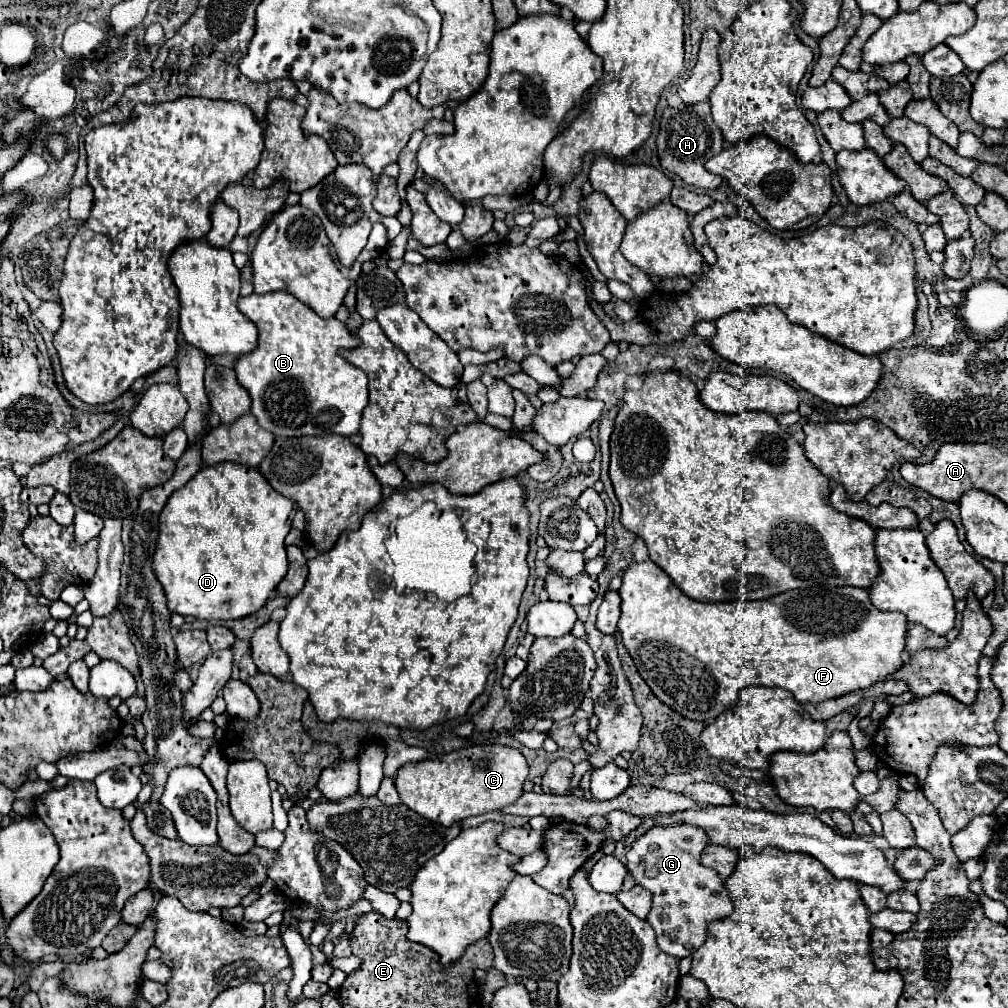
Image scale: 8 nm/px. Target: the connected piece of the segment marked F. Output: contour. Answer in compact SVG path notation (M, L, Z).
M634 562L622 576L622 616L618 630L638 672L652 692L672 710L688 720L714 722L718 714L732 708L746 686L784 688L800 704L820 704L848 692L866 690L888 678L902 666L908 620L900 612L882 612L872 606L868 590L828 588L790 590L756 602L704 604L682 594L662 568L654 562Z

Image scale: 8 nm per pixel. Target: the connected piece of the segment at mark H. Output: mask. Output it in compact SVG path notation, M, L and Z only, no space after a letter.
M698 102L698 104L682 104L680 108L666 108L660 124L660 136L656 140L658 158L664 170L680 176L686 184L700 186L700 188L718 188L722 184L722 178L716 174L710 174L704 164L708 158L720 154L724 150L724 138L720 128L712 120L710 104Z

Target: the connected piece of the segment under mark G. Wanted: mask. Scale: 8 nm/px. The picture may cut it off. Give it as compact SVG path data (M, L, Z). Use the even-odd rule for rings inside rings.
M692 824L654 826L640 836L628 850L628 872L634 880L652 892L652 910L648 922L656 930L656 942L662 952L686 958L694 954L706 940L710 922L726 918L734 912L734 898L720 874L700 864L702 850L708 846L706 830Z

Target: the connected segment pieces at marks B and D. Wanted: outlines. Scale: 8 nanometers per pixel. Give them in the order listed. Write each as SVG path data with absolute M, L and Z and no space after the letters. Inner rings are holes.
M268 292L264 296L250 294L246 298L240 298L238 304L240 312L244 312L252 322L256 322L260 332L258 348L248 356L240 356L234 368L238 382L252 396L250 412L258 418L258 424L264 430L270 430L272 434L286 438L320 434L356 434L360 430L362 410L368 402L368 378L354 364L344 362L344 358L338 356L338 350L342 346L360 346L360 338L354 336L346 328L346 324L336 318L318 318L318 314L310 306L306 306L288 292Z
M236 462L204 466L186 486L174 490L162 510L154 572L164 586L168 608L198 620L244 618L262 608L286 576L288 558L284 538L292 528L292 516L296 510L298 504L278 494L258 468Z

